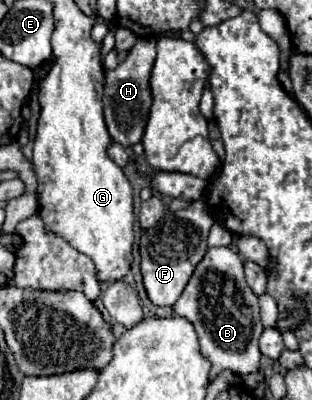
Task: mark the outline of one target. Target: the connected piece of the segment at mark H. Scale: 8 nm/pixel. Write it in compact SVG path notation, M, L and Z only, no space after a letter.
M140 38L128 56L114 68L106 70L106 84L104 84L104 120L108 134L114 142L122 146L134 146L142 140L150 106L152 106L152 92L150 92L150 72L156 60L156 40Z

